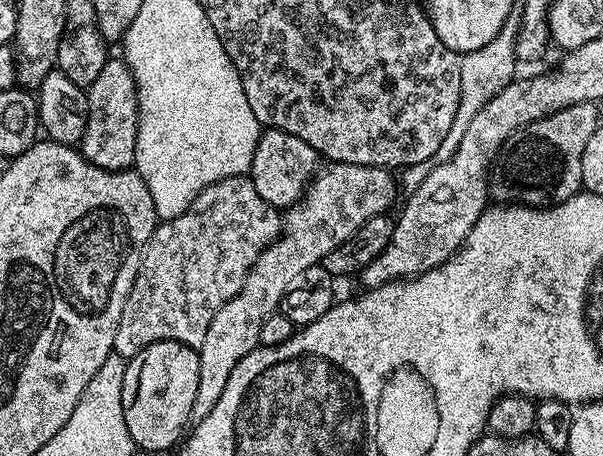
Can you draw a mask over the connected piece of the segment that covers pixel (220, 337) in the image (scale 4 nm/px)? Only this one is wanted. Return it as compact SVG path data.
M332 163L325 171L324 168L317 170L304 198L283 212L280 236L262 252L258 261L254 261L240 292L214 313L214 321L210 321L210 329L206 329L206 341L202 341L198 349L198 393L194 396L193 420L206 417L210 409L218 405L218 397L222 397L222 389L226 389L234 365L261 342L264 323L278 311L296 279L302 277L310 266L323 264L326 253L354 237L370 217L391 212L396 189L397 176L386 167L350 167L347 163Z

